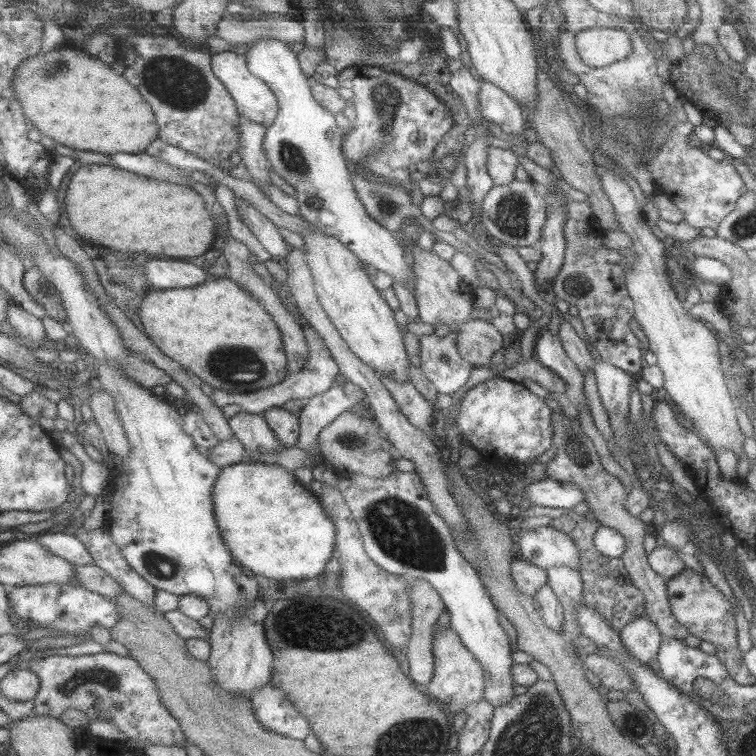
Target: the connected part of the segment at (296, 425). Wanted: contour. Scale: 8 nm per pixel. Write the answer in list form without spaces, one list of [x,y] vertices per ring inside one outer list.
[[[274,406],[265,413],[265,416],[285,448],[299,446],[302,427],[301,416],[298,413],[283,406]]]

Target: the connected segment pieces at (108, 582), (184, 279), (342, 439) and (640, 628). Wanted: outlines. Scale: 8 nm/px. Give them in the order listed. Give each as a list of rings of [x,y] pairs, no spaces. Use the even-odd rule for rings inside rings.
[[[76,564],[78,585],[87,590],[97,591],[111,599],[118,599],[125,594],[125,587],[105,568],[98,564]]]
[[[154,258],[146,263],[146,274],[157,290],[196,287],[213,278],[209,267],[184,262],[182,259]]]
[[[350,409],[324,428],[319,441],[323,445],[327,461],[337,470],[351,471],[366,477],[386,479],[396,475],[399,472],[395,466],[395,458],[399,457],[397,447],[376,420],[377,417],[367,416],[364,411]]]
[[[644,614],[642,617],[630,621],[628,625],[619,632],[624,649],[638,661],[650,664],[657,658],[660,645],[664,638],[658,632],[658,625],[648,619]]]

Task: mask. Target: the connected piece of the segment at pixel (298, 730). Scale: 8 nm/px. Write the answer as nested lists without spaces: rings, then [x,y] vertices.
[[[272,682],[258,689],[253,696],[256,714],[266,729],[292,739],[306,740],[313,731],[312,724],[284,687]]]

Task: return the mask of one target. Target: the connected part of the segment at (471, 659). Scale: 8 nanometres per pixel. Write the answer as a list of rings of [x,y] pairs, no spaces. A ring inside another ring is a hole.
[[[452,626],[436,633],[434,648],[437,658],[437,672],[426,690],[434,698],[446,703],[454,716],[464,711],[471,711],[474,705],[486,699],[486,670],[484,664],[474,654],[474,651],[466,646],[466,643],[462,640],[462,635]]]

